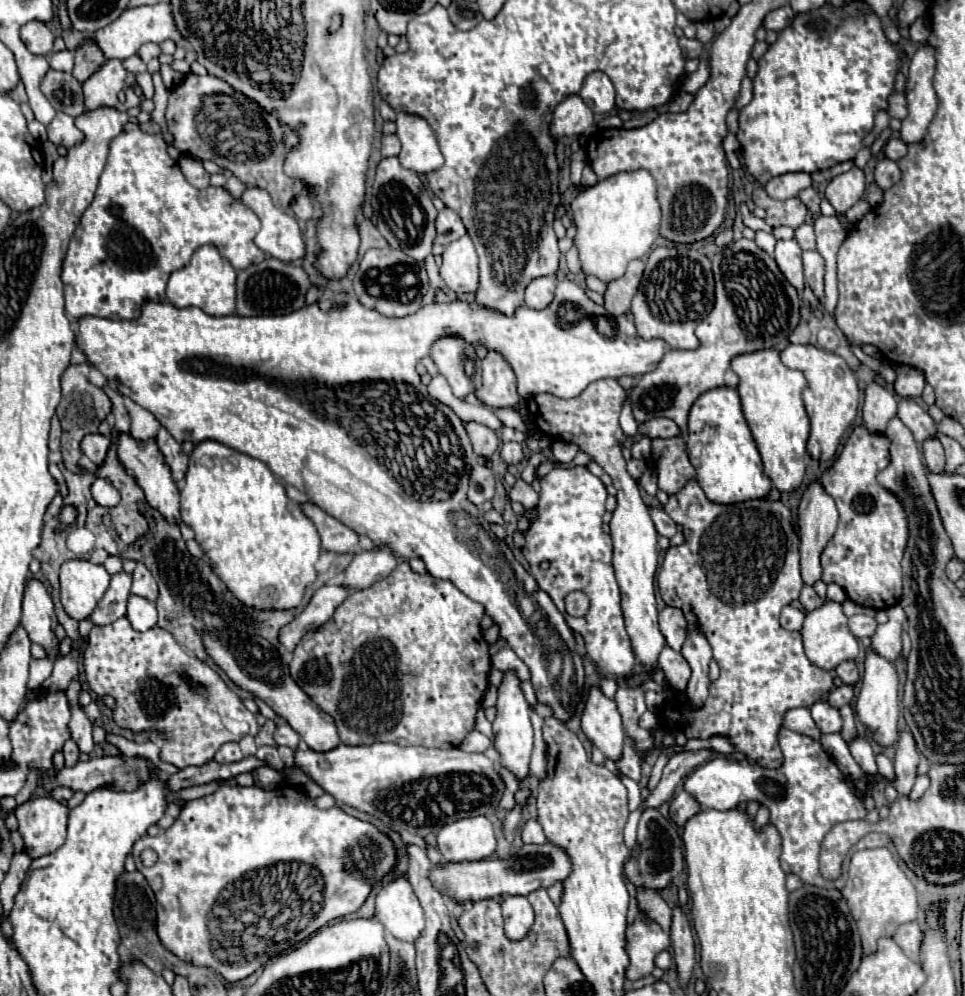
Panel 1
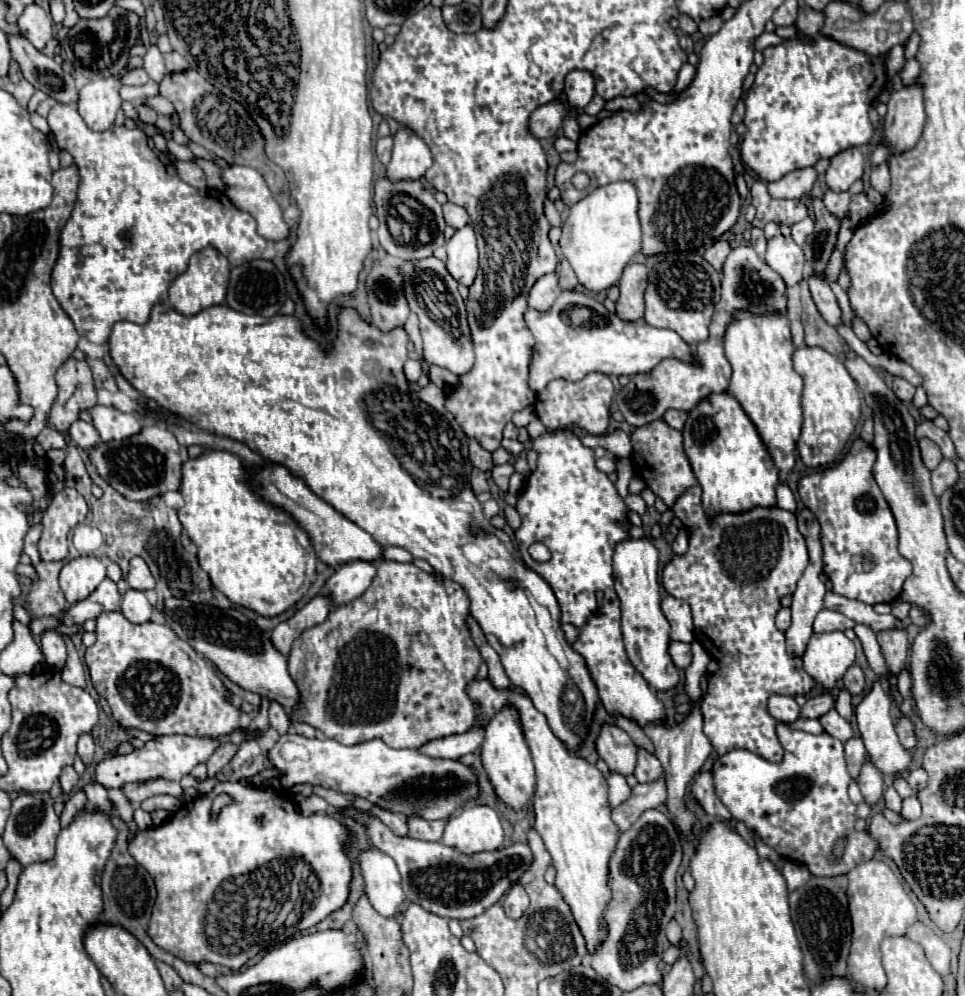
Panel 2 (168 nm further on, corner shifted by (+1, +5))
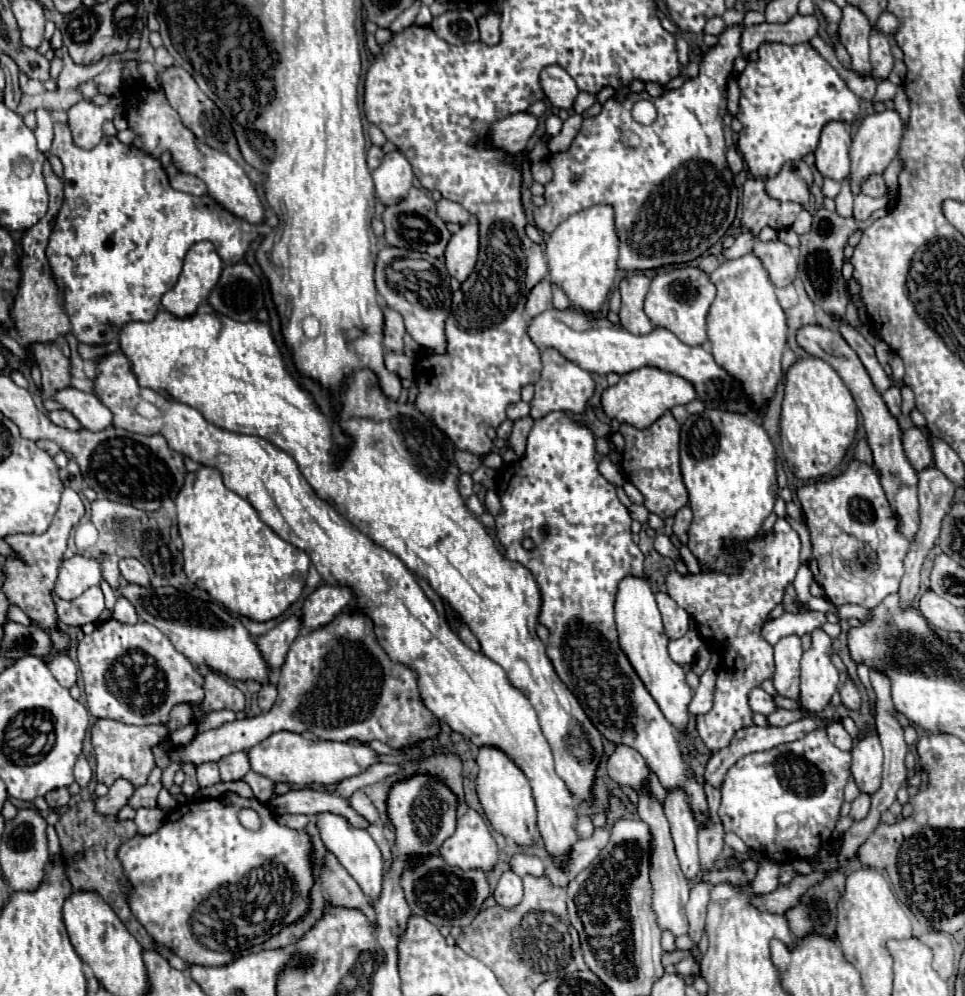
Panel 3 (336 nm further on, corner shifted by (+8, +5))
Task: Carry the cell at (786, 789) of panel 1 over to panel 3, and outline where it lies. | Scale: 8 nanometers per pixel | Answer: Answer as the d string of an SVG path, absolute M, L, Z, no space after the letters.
M813 729L813 733L807 733L801 741L777 745L761 753L749 753L741 757L733 769L729 769L721 785L721 823L725 831L737 833L747 847L771 861L793 863L799 859L813 859L817 851L831 839L831 833L841 817L843 787L851 773L849 765L851 753L837 749L827 739L825 729Z

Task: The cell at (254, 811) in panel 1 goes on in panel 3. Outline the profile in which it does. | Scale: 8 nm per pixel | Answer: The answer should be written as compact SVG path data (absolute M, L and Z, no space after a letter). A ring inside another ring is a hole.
M227 791L219 799L209 799L209 801L199 801L199 803L185 803L185 813L183 815L179 815L179 809L171 811L167 815L167 821L163 823L163 827L159 831L155 831L151 835L137 833L129 841L125 841L125 845L121 845L121 849L119 849L119 859L123 861L125 873L127 873L129 881L135 887L133 899L129 903L131 911L137 917L137 921L145 927L145 931L155 939L157 945L171 949L175 955L179 955L181 959L185 959L185 961L189 961L193 965L227 965L233 959L241 957L241 953L247 951L249 947L265 943L267 939L275 937L285 925L297 923L309 913L309 905L311 905L309 895L311 895L311 887L313 887L313 855L311 853L313 853L311 835L307 835L305 831L295 831L295 829L279 825L273 811L267 805L259 803L257 799L245 799L245 797L239 797L233 791ZM243 805L253 807L261 815L261 821L263 821L261 831L257 831L257 833L253 833L249 829L245 831L245 827L239 823L237 813L239 813L239 809Z

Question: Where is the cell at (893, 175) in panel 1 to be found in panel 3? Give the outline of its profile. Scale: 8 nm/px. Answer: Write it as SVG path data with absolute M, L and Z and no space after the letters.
M869 175L863 183L861 183L861 193L879 199L885 195L885 181L881 175Z

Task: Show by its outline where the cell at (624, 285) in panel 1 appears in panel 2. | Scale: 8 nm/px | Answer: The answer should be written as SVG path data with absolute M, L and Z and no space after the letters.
M632 263L624 269L620 279L620 299L616 313L624 321L638 321L644 317L644 291L648 285L648 269L640 263Z

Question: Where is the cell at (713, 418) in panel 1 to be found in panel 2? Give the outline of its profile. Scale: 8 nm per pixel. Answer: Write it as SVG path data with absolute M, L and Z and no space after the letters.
M730 393L710 395L700 401L684 425L684 449L702 487L702 507L710 519L720 513L744 513L754 507L774 507L778 469L756 425Z

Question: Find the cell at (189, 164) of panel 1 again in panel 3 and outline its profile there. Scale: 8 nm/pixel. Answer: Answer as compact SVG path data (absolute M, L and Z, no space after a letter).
M181 171L171 179L171 187L177 191L191 193L191 195L205 195L207 193L207 185L199 177L189 175L189 173L181 173Z

